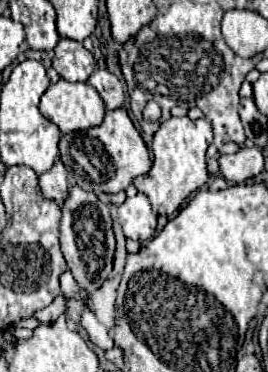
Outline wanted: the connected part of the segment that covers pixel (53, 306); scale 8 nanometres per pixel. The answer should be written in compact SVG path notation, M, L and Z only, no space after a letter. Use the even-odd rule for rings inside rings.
M60 294L46 308L34 313L33 317L42 323L55 321L65 310L65 297Z

